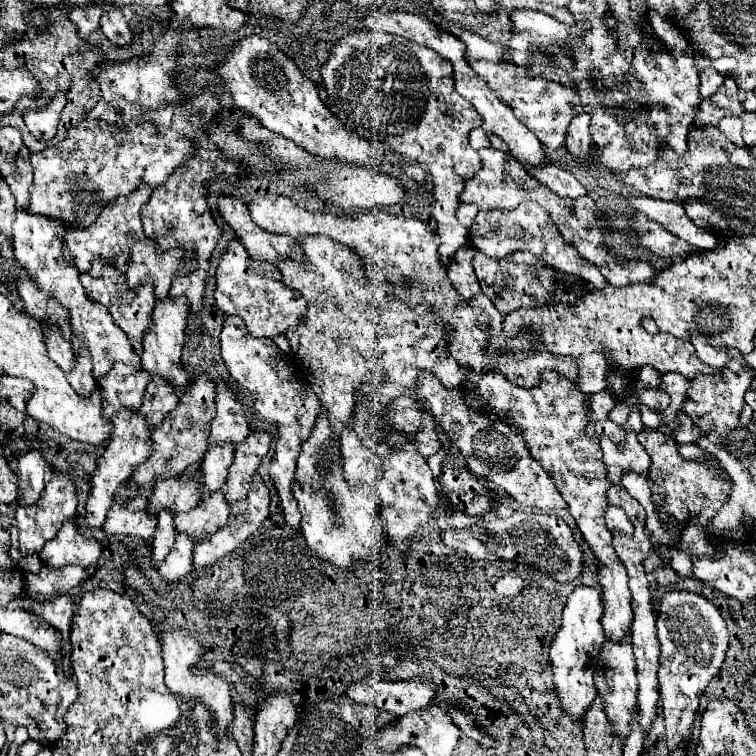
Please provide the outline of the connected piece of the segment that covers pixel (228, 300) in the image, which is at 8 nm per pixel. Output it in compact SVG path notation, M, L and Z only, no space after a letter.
M238 239L230 243L218 263L214 297L226 315L236 315L246 323L252 337L274 337L284 333L286 329L301 323L307 314L307 301L304 297L296 299L292 290L280 281L278 267L248 259L248 253Z

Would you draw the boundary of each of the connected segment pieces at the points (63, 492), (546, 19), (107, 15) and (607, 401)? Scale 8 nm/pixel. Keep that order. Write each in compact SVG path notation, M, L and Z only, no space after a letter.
M54 471L52 479L46 483L46 489L42 497L34 505L18 505L16 509L16 521L20 531L20 551L22 553L40 553L46 541L56 537L58 529L66 519L72 519L76 515L76 487L68 473Z
M516 9L510 13L510 21L512 39L504 53L504 61L516 65L528 65L530 45L536 45L540 49L556 49L564 45L572 35L584 33L590 27L584 21L566 27L554 17L534 9Z
M104 9L100 17L100 29L118 47L126 47L132 41L132 33L120 9Z
M600 391L596 395L590 395L590 405L592 405L590 421L596 423L596 421L602 421L602 419L608 417L612 407L616 405L616 399L608 391Z

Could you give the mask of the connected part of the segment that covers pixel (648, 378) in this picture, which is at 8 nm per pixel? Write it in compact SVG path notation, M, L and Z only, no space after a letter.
M648 365L638 371L638 379L640 379L640 381L644 383L644 387L648 387L648 389L660 389L660 387L662 387L660 373L658 373L656 369L648 367Z

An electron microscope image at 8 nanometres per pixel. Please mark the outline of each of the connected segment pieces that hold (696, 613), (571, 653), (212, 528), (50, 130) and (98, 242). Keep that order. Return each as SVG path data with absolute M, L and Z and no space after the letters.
M680 591L668 593L662 599L662 609L656 619L658 641L660 641L660 699L664 705L666 741L674 749L684 737L690 737L694 715L698 711L698 701L706 685L718 675L728 649L728 629L718 611L718 607L696 593Z
M576 587L568 597L568 603L562 613L562 625L550 645L550 661L554 665L554 685L556 693L564 705L564 711L574 719L580 719L588 705L598 695L594 685L594 667L600 647L604 643L602 629L602 597L598 587Z
M218 489L212 493L212 497L204 497L196 509L190 509L188 513L176 513L176 531L188 533L194 537L194 541L200 541L216 533L228 521L228 513L230 507L224 501L224 489Z
M58 91L48 105L28 109L24 113L24 123L26 123L28 131L38 141L50 141L56 133L56 125L58 125L60 111L64 109L64 105L66 105L66 95L62 91Z
M140 185L140 189L136 189L136 193L128 195L128 197L116 197L114 201L110 201L106 205L106 209L100 213L100 217L86 229L78 229L78 227L68 227L66 233L66 241L64 241L64 249L68 249L74 255L74 263L80 269L80 273L86 273L90 269L92 259L110 259L110 263L114 267L118 267L122 273L128 267L130 261L130 247L134 241L144 239L144 231L142 231L142 219L140 219L140 209L148 203L152 195L152 189L148 189L148 185Z

